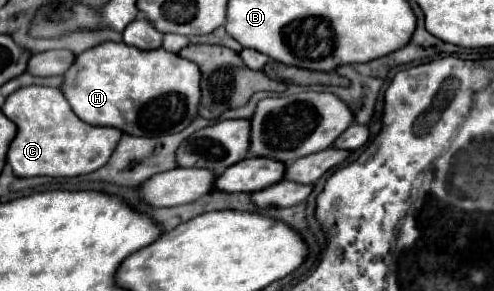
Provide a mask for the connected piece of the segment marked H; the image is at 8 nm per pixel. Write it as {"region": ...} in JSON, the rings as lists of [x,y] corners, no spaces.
{"region":[[[101,43],[75,57],[61,91],[75,115],[89,125],[115,127],[135,137],[179,133],[197,117],[199,67],[163,47],[143,51],[125,43]]]}

